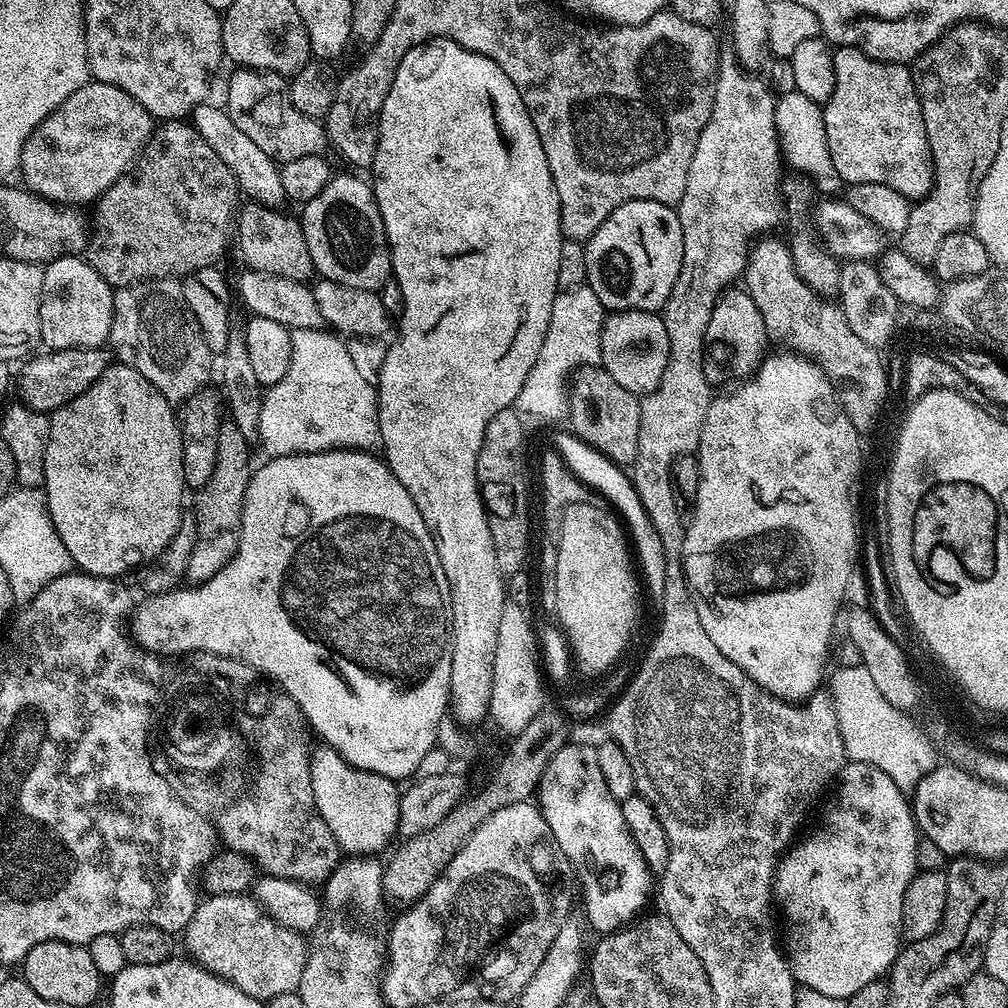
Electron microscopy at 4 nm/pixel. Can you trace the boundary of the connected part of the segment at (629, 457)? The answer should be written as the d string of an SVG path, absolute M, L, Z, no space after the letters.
M585 366L575 373L570 384L570 421L571 431L584 440L590 447L596 448L602 455L608 457L619 466L628 466L635 461L638 455L638 442L640 441L640 400L637 393L627 392L603 366Z

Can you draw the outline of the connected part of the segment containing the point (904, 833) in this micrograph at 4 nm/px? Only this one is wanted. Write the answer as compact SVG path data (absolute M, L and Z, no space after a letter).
M857 760L845 763L838 780L841 780L840 801L837 802L836 809L825 818L824 825L817 832L810 833L801 844L793 843L783 853L776 869L775 879L778 881L778 887L775 889L774 896L778 901L778 908L780 900L780 908L784 911L784 916L788 919L793 934L796 935L796 940L790 941L788 948L786 944L786 956L790 961L797 985L803 986L809 993L817 991L821 994L832 995L834 998L848 1000L868 984L879 981L891 969L892 964L896 961L896 955L900 953L902 947L900 927L902 926L904 895L908 889L908 881L918 871L916 864L918 825L909 801L908 804L904 801L905 793L892 781L890 774L882 774L882 770L878 770L878 766L870 766Z

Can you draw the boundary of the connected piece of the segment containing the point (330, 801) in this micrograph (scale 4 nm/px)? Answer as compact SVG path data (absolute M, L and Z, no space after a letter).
M320 746L311 754L312 793L316 795L316 809L320 817L330 826L330 834L334 834L336 844L341 853L353 852L353 857L375 857L378 852L397 835L400 826L401 793L393 781L374 778L371 772L362 772L352 767L334 748Z

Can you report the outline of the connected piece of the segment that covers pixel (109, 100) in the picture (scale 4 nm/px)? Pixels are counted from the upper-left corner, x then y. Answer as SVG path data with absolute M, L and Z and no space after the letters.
M92 80L74 90L74 94L70 94L66 102L58 105L24 140L24 151L20 153L22 172L25 172L23 183L28 191L55 205L78 206L74 204L88 203L91 205L104 195L107 188L113 187L116 181L129 171L142 145L153 131L153 116L134 98L130 98L126 90L118 90L118 86L103 84L101 80Z

